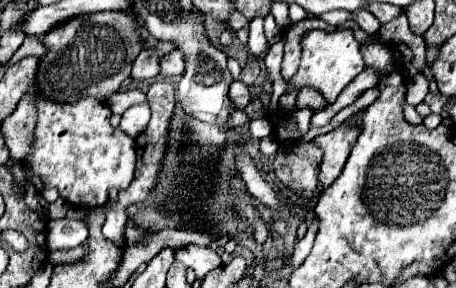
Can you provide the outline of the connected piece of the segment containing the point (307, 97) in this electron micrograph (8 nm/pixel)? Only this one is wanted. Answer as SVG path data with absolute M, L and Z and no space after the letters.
M306 91L306 93L300 93L300 99L298 99L298 105L300 105L300 109L302 109L302 107L312 107L314 111L320 111L322 107L326 107L326 103L324 103L322 95L318 95L318 93L312 93L312 91Z

